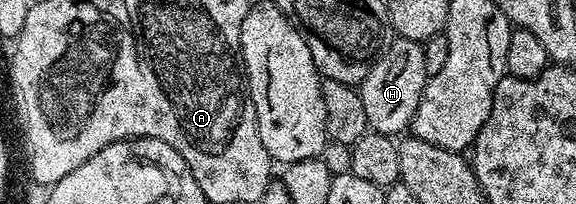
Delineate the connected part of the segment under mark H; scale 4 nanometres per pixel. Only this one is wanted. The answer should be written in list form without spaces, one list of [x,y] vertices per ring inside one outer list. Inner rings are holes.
[[[406,37],[391,40],[390,46],[378,56],[360,86],[364,115],[368,115],[370,129],[387,135],[405,134],[416,115],[416,107],[420,107],[427,80],[422,45]]]

